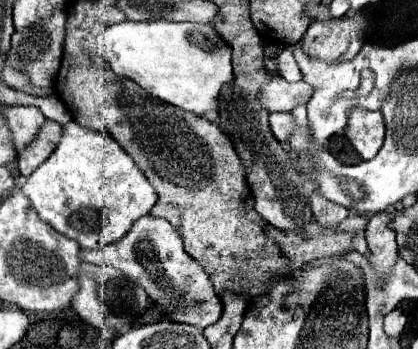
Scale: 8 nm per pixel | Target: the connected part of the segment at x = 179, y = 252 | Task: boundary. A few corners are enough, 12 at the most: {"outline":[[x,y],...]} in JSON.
{"outline":[[164,218],[86,250],[198,328],[222,314],[208,274]]}

